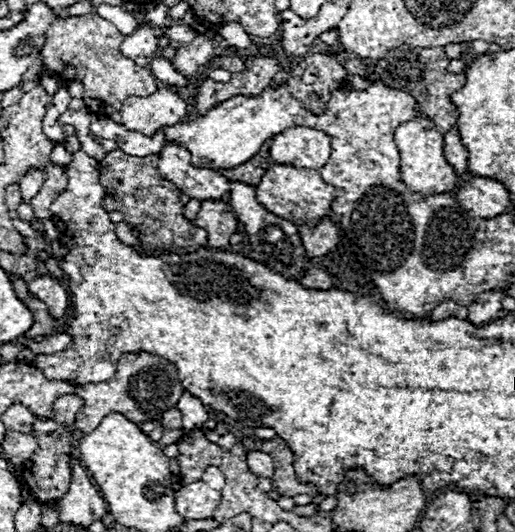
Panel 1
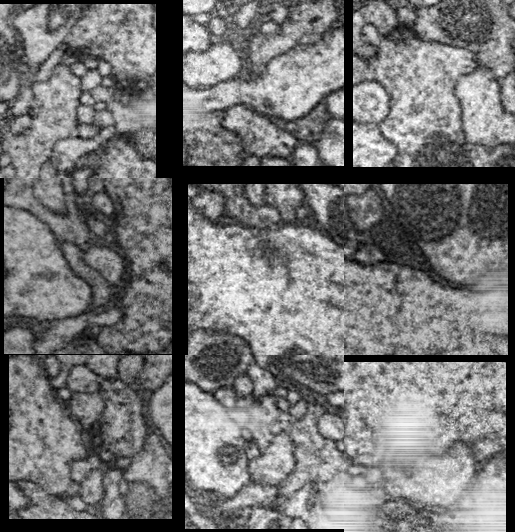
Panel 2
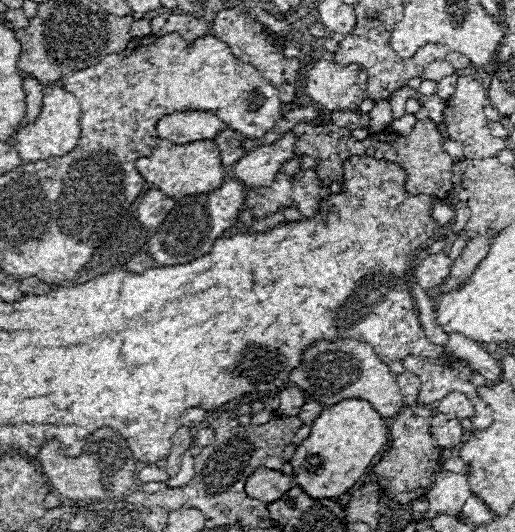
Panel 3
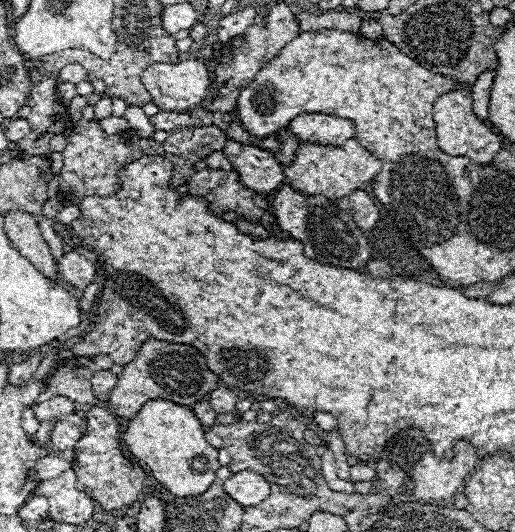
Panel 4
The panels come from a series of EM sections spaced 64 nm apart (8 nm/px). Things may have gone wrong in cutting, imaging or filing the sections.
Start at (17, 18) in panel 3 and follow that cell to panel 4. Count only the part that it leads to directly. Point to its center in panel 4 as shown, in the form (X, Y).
(500, 17)

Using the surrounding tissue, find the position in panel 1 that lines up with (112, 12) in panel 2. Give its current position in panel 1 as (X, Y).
(83, 37)

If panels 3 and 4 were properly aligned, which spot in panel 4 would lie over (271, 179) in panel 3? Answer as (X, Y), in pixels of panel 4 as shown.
(243, 179)

